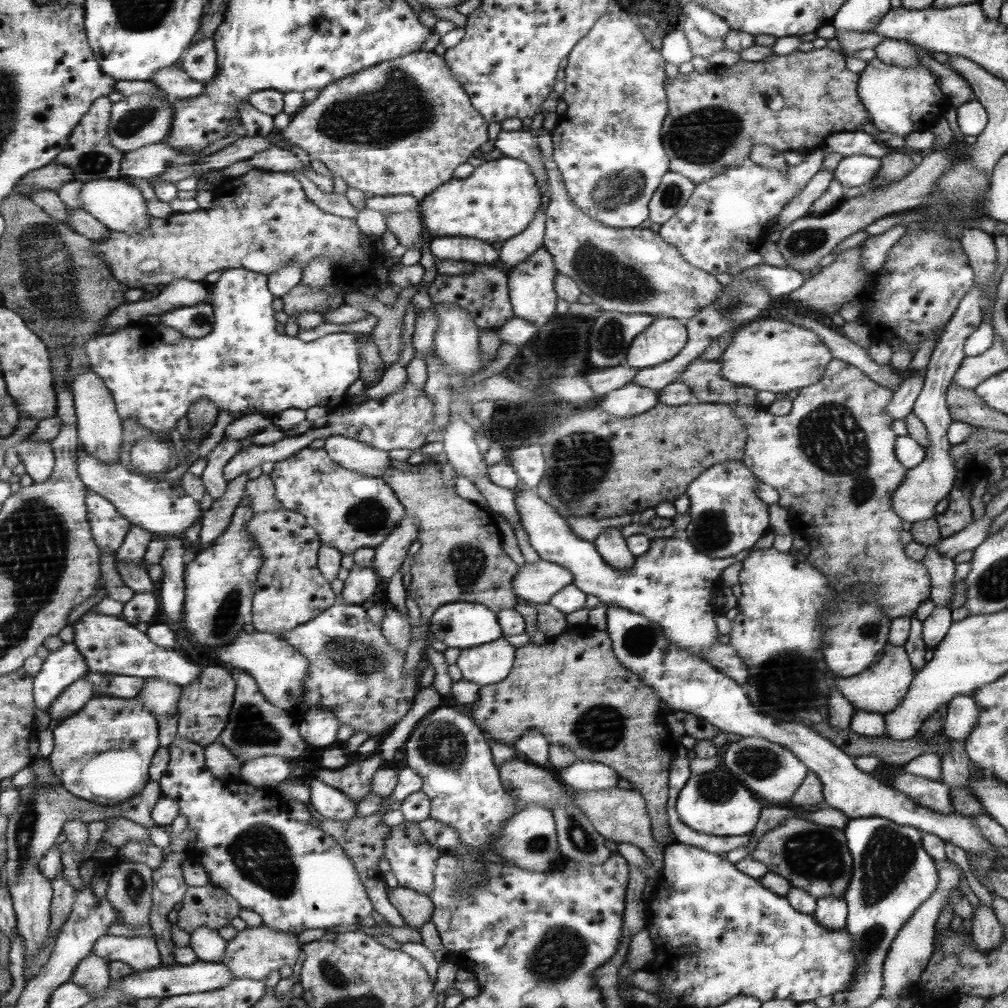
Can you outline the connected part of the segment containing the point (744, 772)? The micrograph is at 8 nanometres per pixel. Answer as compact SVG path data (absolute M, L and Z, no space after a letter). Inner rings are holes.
M747 736L739 741L725 743L721 754L721 766L729 768L747 789L755 793L760 800L771 802L771 806L777 806L777 802L787 802L789 798L793 798L809 771L791 750L757 736Z

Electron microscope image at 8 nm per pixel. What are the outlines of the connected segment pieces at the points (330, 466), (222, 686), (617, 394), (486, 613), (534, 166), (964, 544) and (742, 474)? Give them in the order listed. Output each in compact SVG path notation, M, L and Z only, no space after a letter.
M301 448L285 460L274 463L268 474L274 486L274 497L281 507L302 514L306 523L321 538L325 546L335 548L342 556L353 555L357 548L375 548L391 534L400 520L406 516L402 503L385 480L379 477L365 476L339 466L332 461L322 448Z
M219 664L200 668L194 680L181 687L176 706L178 716L176 736L194 741L203 748L217 742L219 735L222 734L222 730L230 720L236 683L237 680L232 671Z
M630 382L603 395L598 407L615 419L629 419L655 407L657 392Z
M454 602L442 604L435 609L428 621L429 636L440 640L447 648L471 648L493 642L502 636L498 617L486 605L468 602Z
M500 130L493 146L501 152L502 156L515 157L515 160L522 160L527 164L534 175L535 184L538 184L543 196L549 197L547 174L539 158L540 150L537 143L533 142L529 131L505 132Z
M983 515L977 520L972 520L963 530L940 539L937 544L937 553L941 557L953 558L955 555L973 551L986 538L986 530L993 518Z
M742 459L727 460L706 468L687 487L689 523L684 529L683 537L699 553L715 559L748 553L755 541L770 531L769 506L753 491L758 481Z

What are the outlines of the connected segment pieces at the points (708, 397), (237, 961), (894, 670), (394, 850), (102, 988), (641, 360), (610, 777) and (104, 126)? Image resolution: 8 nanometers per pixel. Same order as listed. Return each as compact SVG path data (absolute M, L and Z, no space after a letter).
M695 358L677 378L700 403L757 405L756 390L727 382L721 375L720 362Z
M259 925L253 928L245 927L237 931L237 934L226 941L223 964L229 970L234 978L248 978L249 980L265 980L271 972L279 970L281 966L293 967L297 962L301 944L297 942L297 934L276 931L267 925Z
M883 646L883 656L875 661L875 665L861 670L858 675L849 678L836 677L832 680L835 687L857 711L867 711L884 715L891 712L899 704L908 691L912 679L912 666L901 646Z
M403 821L401 824L391 827L389 836L384 839L384 853L382 855L387 858L389 862L390 871L394 874L394 877L398 882L398 887L410 889L415 893L429 896L433 891L434 868L436 867L437 860L441 854L446 853L437 849L435 845L429 845L429 843L427 843L427 840L425 839L425 836L421 834L421 830L419 830L417 823Z
M93 952L79 963L73 973L72 981L81 988L86 988L92 996L102 996L112 984L109 963Z
M670 317L654 318L654 323L637 334L627 350L627 367L651 368L674 359L689 339L684 322Z
M576 760L576 762L555 771L556 777L563 785L577 792L595 792L595 790L607 790L611 786L617 786L619 776L603 764Z
M106 96L98 98L91 105L90 111L74 128L70 139L66 142L65 150L55 157L54 162L64 164L64 166L74 171L75 181L85 183L92 180L103 180L104 178L123 178L120 173L121 161L126 152L115 148L111 144L109 134L113 103Z

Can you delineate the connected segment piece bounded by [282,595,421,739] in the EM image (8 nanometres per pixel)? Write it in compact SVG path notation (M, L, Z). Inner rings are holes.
M338 595L335 599L334 604L327 608L326 611L318 614L313 620L309 620L306 623L300 624L298 627L286 630L282 632L282 638L289 643L291 646L295 647L303 656L308 658L310 666L308 666L308 675L304 678L304 702L302 702L305 708L309 708L313 705L321 705L322 707L329 707L330 711L335 715L338 720L339 726L341 724L347 724L350 726L354 733L367 733L368 738L378 739L381 735L387 736L392 728L401 720L404 714L407 712L411 706L413 696L419 691L419 677L421 672L418 672L416 668L411 672L404 672L402 668L404 663L405 652L400 652L400 650L395 650L391 648L389 641L385 639L382 635L381 628L371 624L367 615L365 615L365 610L361 606L353 606L352 604L345 604L340 599Z

